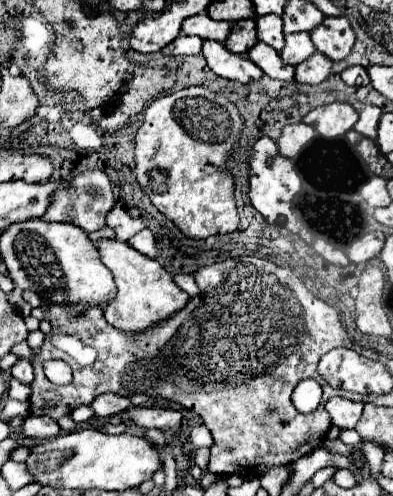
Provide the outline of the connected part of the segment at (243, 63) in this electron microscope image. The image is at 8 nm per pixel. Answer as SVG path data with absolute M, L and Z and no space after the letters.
M204 41L202 53L208 61L208 67L226 79L240 81L240 83L254 83L262 77L260 67L256 67L248 57L234 55L224 47L224 43L218 41Z

